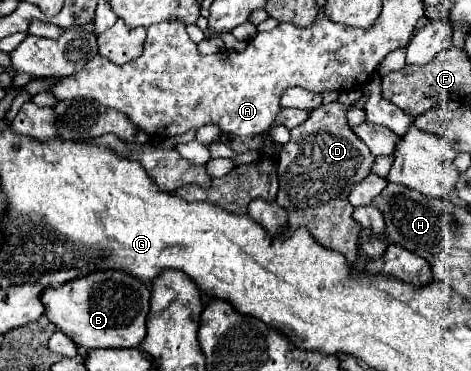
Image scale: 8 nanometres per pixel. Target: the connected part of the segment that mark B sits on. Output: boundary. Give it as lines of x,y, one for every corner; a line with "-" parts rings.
105,270
105,272
93,272
85,278
71,280
59,288
47,288
41,294
41,300
47,308
47,318
63,332
67,334
77,346
83,346
87,350
95,348
137,348
145,338
145,320
149,312
149,290
133,276
117,270

